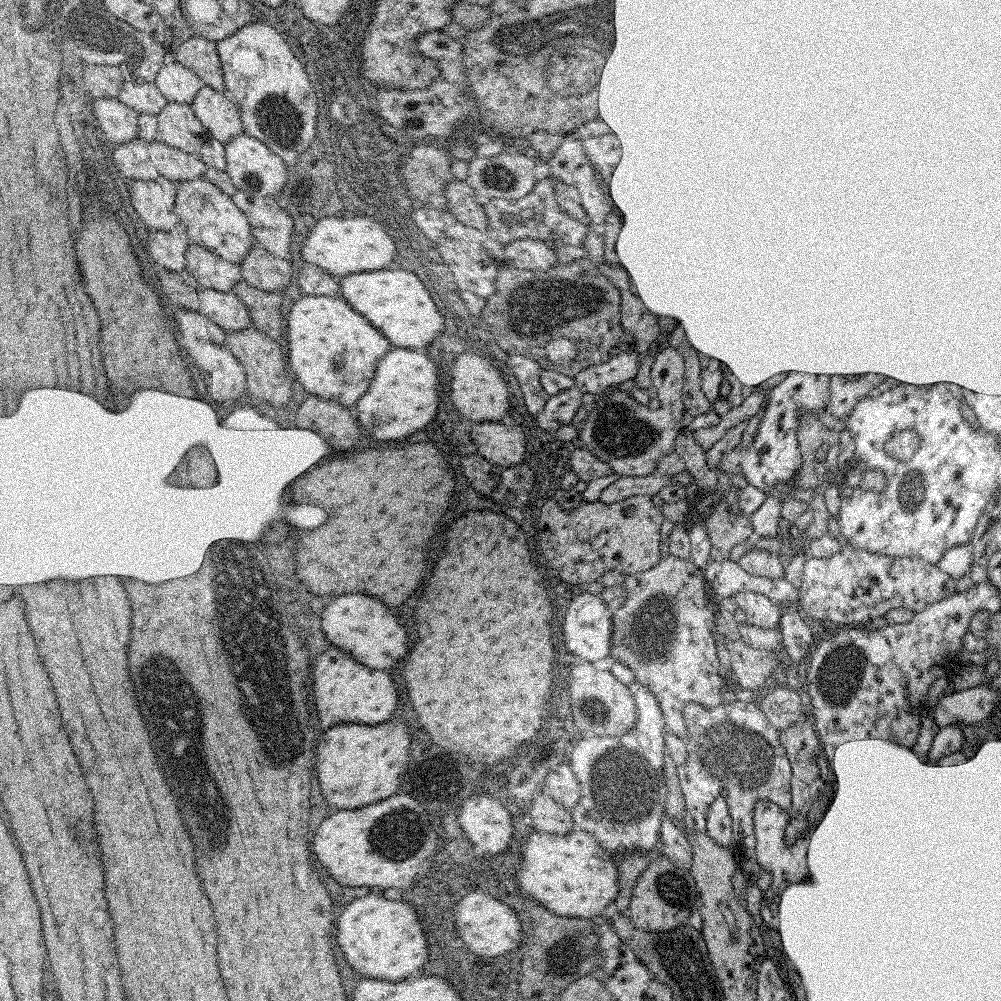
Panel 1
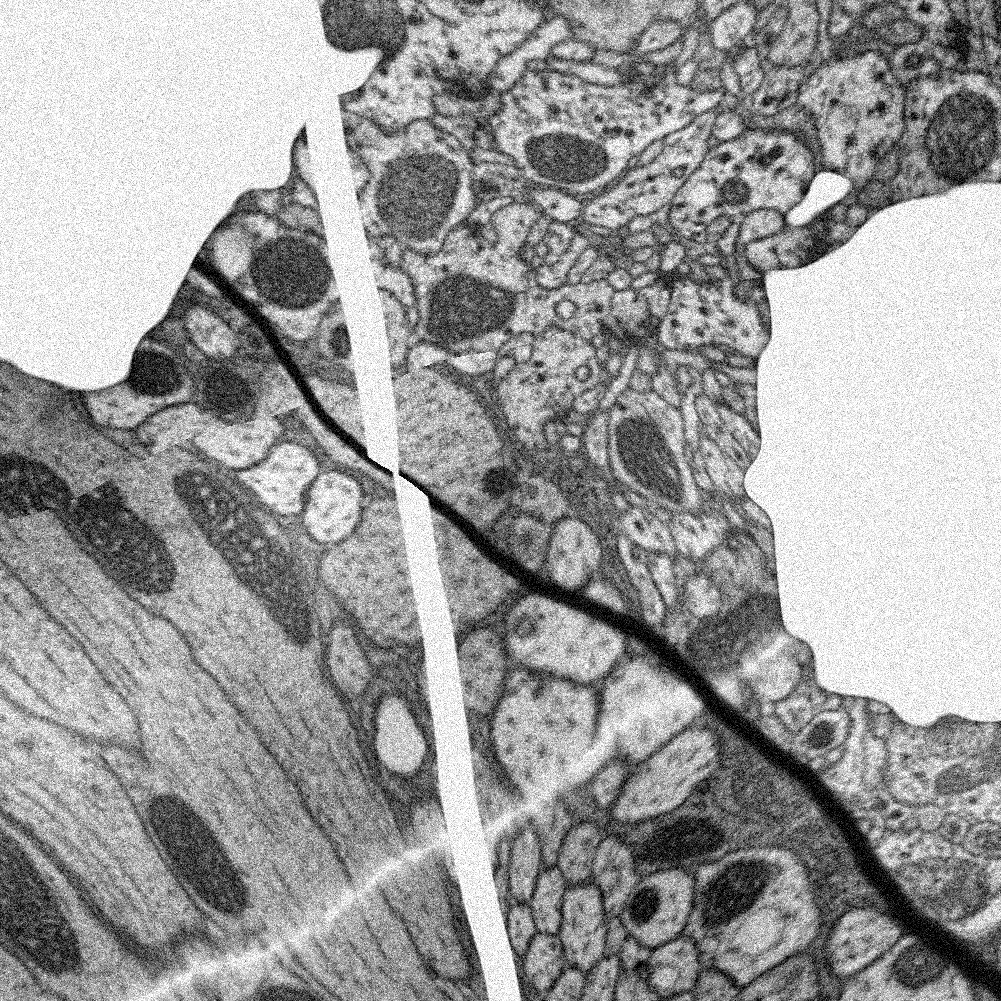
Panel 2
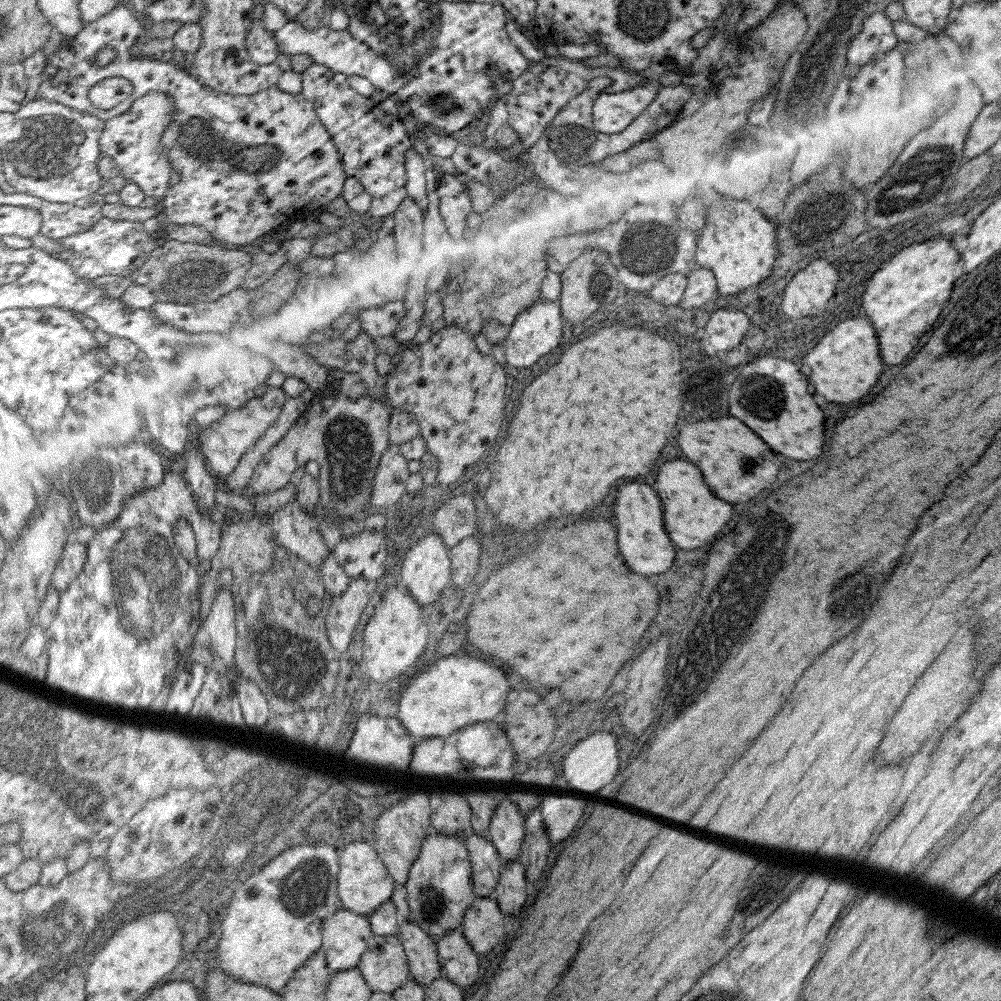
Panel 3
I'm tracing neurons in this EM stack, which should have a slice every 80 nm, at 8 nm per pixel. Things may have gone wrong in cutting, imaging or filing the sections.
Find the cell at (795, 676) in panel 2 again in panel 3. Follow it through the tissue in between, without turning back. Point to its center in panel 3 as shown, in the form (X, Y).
(253, 707)

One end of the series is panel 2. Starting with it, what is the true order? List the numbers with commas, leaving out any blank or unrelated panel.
2, 1, 3

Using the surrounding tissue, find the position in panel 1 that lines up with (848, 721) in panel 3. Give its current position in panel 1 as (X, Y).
(59, 612)

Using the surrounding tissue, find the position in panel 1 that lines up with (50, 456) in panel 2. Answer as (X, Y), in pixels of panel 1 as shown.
(255, 862)

